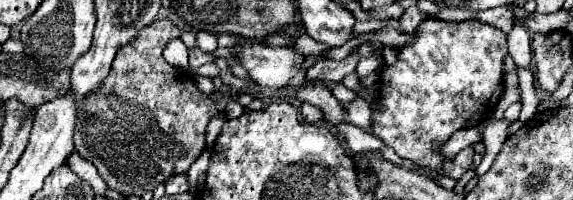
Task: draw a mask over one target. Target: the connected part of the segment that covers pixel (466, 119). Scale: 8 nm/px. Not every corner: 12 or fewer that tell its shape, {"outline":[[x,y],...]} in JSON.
{"outline":[[425,20],[383,68],[371,134],[443,176],[437,150],[503,88],[505,34]]}

